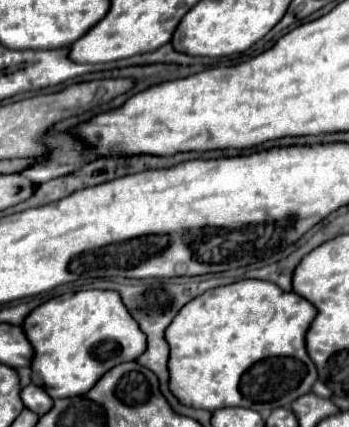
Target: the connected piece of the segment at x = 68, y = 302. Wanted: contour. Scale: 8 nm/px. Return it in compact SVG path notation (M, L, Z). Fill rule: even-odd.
M82 290L52 298L32 310L24 320L24 326L26 336L30 336L30 344L34 344L32 382L42 386L54 400L86 394L110 368L126 360L136 360L146 350L144 332L138 328L138 322L130 316L130 312L126 312L126 306L114 290Z

